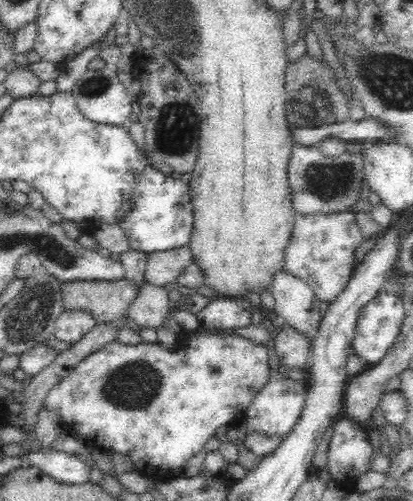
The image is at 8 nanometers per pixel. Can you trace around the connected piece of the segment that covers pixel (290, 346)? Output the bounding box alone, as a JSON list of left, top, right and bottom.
[273,322,312,369]

